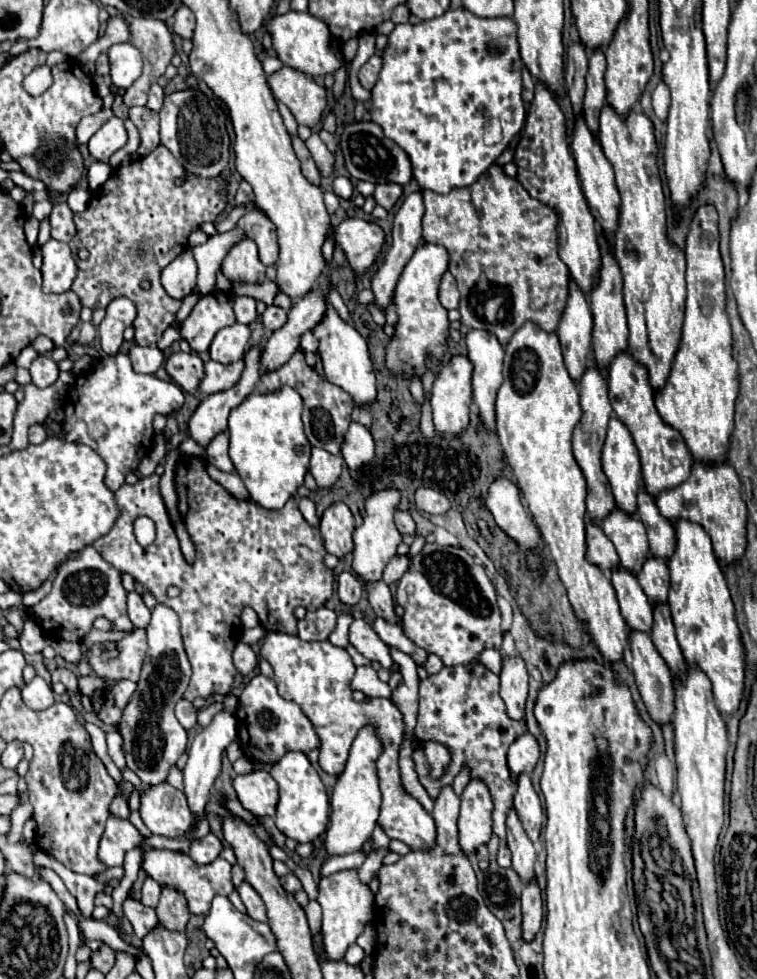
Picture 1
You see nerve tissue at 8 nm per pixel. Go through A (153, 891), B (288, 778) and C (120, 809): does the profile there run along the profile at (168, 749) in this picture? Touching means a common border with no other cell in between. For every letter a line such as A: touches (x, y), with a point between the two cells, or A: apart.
A: apart
B: apart
C: apart

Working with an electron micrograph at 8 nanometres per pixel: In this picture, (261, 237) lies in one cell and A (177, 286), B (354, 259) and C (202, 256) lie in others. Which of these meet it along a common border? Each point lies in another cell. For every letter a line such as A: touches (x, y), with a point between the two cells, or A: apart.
A: apart
B: apart
C: touches (242, 229)

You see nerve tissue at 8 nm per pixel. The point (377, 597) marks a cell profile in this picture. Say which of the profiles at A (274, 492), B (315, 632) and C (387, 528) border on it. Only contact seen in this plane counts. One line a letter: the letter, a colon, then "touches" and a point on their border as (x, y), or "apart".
A: apart
B: apart
C: touches (372, 581)

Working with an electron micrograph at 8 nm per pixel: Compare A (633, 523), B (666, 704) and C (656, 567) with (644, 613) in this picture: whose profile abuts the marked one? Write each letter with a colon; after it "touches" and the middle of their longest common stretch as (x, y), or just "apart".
A: touches (628, 571)
B: touches (641, 631)
C: touches (644, 591)

